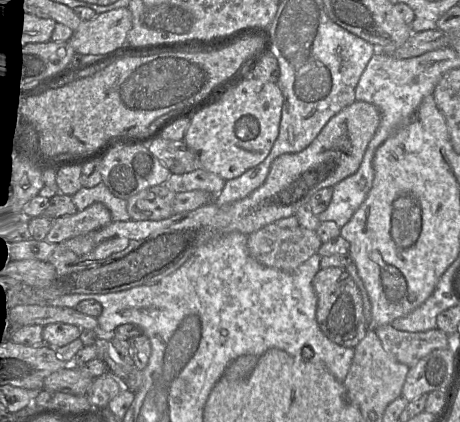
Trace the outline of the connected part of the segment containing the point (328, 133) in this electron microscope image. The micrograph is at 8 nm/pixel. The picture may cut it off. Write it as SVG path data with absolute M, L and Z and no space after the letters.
M355 100L330 118L318 136L305 149L297 153L285 153L276 157L264 183L241 200L223 206L217 206L210 202L195 210L173 214L158 221L132 219L112 221L100 229L58 243L49 261L55 269L53 279L45 287L35 287L33 284L22 286L20 302L47 305L48 301L63 295L106 294L141 286L148 279L175 264L182 256L189 258L199 246L215 237L233 231L250 235L278 219L293 216L299 207L308 203L312 195L318 190L333 187L358 170L379 123L380 112L375 105Z

